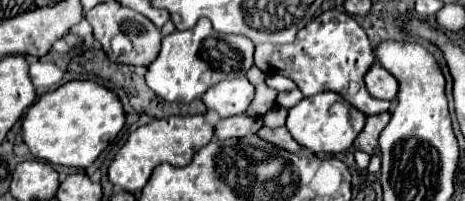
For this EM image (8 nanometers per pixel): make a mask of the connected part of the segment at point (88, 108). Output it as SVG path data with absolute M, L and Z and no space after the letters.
M69 81L29 107L23 119L23 143L37 161L85 169L117 137L123 123L123 107L115 93L93 81Z

